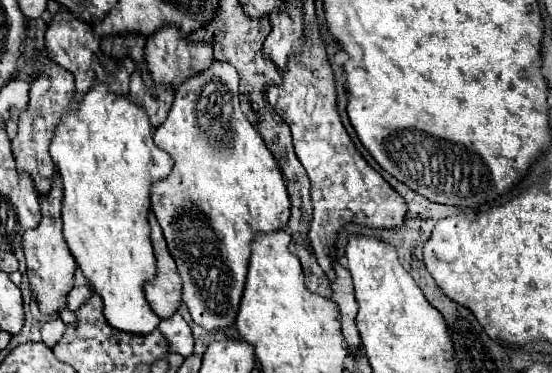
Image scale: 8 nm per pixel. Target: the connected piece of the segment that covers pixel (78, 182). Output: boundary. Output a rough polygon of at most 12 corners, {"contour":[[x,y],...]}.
{"contour":[[98,83],[56,129],[64,239],[106,321],[160,319],[150,187],[174,161]]}

